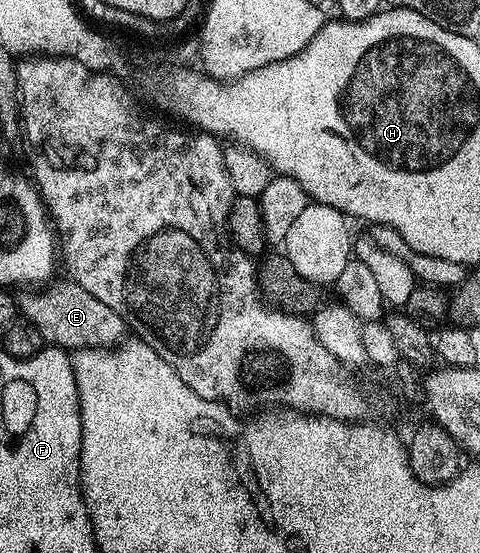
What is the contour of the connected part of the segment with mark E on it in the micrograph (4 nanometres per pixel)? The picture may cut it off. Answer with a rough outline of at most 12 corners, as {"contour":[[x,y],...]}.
{"contour":[[65,280],[25,293],[18,310],[47,345],[112,350],[126,327],[114,308]]}

